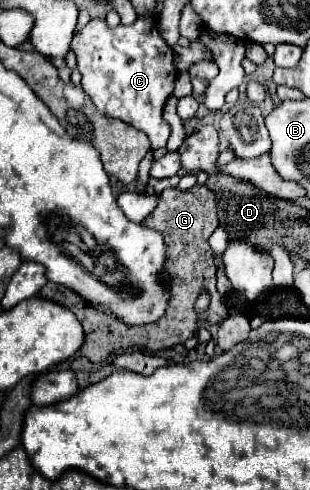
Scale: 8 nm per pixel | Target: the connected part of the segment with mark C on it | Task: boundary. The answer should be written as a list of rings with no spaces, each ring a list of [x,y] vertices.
[[[137,16],[131,26],[109,28],[105,18],[91,18],[87,26],[73,36],[71,48],[77,54],[77,68],[83,76],[81,86],[105,116],[119,118],[133,128],[145,132],[151,150],[167,144],[171,128],[163,120],[163,106],[173,94],[177,68],[173,64],[173,48],[159,34],[153,16]]]

